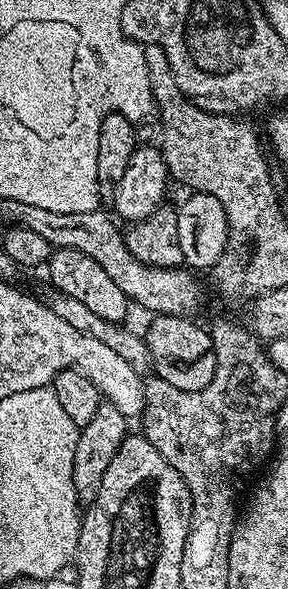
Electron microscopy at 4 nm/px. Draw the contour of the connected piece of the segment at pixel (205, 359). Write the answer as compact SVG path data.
M157 314L154 321L144 330L146 346L150 352L150 364L153 372L164 383L172 383L172 387L180 387L180 391L200 391L212 383L212 375L216 367L214 344L209 332L201 329L197 320L176 315Z

